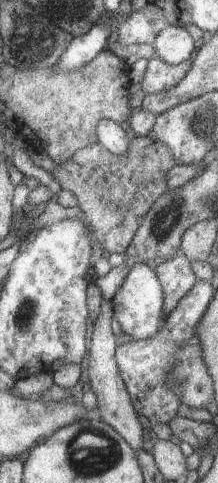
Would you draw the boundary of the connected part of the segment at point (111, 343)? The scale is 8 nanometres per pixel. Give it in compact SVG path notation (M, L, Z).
M105 302L103 310L99 312L99 318L93 322L93 340L91 340L91 354L89 354L89 380L91 380L91 390L97 394L97 414L103 422L113 426L135 450L143 448L143 434L145 428L137 418L137 410L133 408L133 398L125 388L119 362L117 362L117 348L119 340L113 334L113 316L115 316L115 304Z

